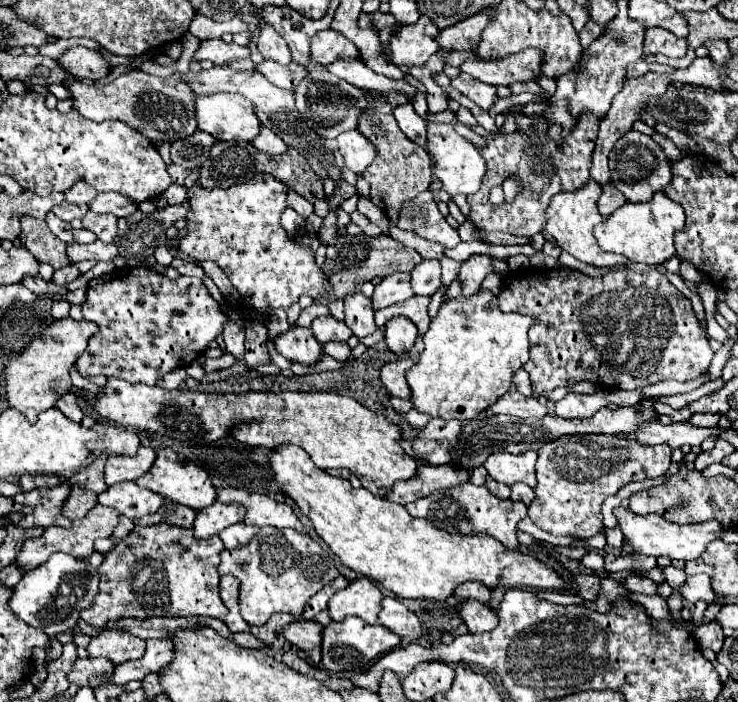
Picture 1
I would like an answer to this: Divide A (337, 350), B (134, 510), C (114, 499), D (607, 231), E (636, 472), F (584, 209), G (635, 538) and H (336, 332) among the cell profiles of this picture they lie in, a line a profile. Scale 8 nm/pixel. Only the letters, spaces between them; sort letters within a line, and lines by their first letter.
A
B C
D
E
F
G
H

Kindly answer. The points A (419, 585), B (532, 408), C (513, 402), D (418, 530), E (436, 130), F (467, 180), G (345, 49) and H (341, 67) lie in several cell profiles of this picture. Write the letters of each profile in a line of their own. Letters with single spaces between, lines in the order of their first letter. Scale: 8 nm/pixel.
A D
B C
E F
G
H

